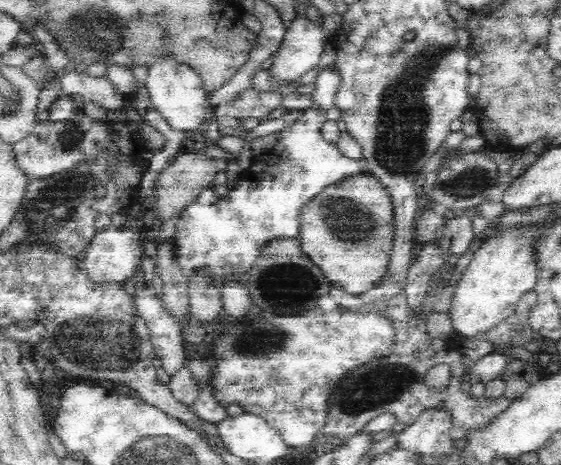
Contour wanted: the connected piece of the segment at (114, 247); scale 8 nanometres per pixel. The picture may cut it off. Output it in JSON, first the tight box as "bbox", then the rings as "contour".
{"bbox":[83,223,143,284],"contour":[[[111,223],[95,232],[92,241],[85,249],[86,257],[83,259],[88,278],[98,283],[114,281],[118,284],[123,284],[120,281],[124,279],[130,279],[143,260],[141,252],[143,236],[142,231],[132,231],[127,226],[116,227]]]}

